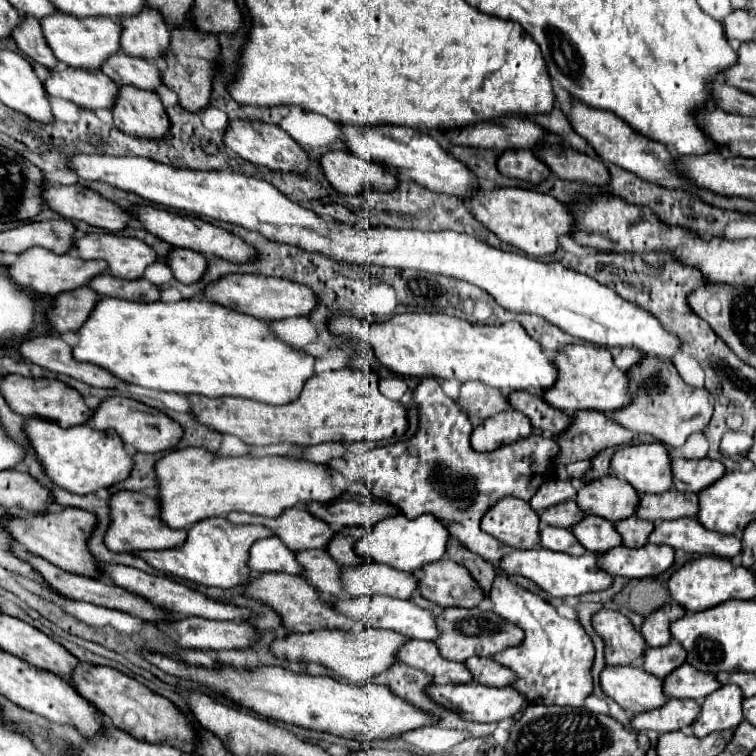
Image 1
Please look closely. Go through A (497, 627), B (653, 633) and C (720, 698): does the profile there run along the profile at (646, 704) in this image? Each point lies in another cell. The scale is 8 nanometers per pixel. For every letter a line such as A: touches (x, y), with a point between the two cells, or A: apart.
A: apart
B: apart
C: apart

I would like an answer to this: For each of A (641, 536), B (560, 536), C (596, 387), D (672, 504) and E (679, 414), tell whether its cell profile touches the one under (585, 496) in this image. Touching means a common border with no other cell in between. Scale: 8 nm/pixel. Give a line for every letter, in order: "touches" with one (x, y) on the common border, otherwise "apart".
A: touches (625, 518)
B: apart
C: apart
D: touches (639, 504)
E: apart

